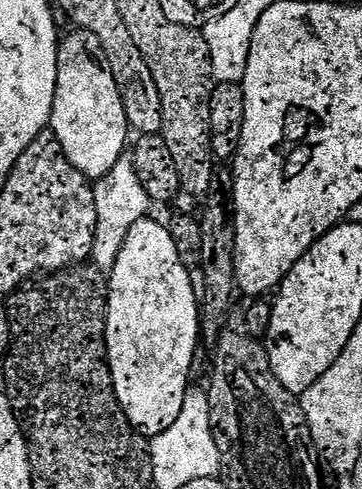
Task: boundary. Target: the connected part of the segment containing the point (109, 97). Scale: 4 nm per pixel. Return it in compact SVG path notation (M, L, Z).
M75 29L72 32L72 35L64 34L59 44L57 79L49 131L61 145L63 156L67 158L69 165L73 165L73 169L87 176L88 180L98 181L111 172L115 162L124 154L123 146L127 143L127 135L129 136L125 105L121 101L117 83L109 73L107 62L103 60L103 50L97 37L82 29Z

